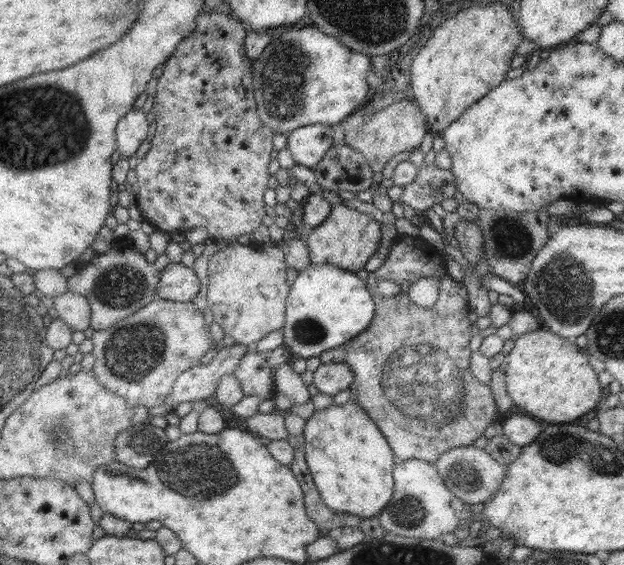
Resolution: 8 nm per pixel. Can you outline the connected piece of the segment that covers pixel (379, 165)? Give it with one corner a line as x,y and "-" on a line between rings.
370,97
366,99
361,107
358,107
350,114
346,121
342,124
345,134
345,144
352,147
356,152
362,153
364,158
368,160
368,165
374,173
381,172
386,164
399,153
412,151
416,148
420,149
422,139
430,133
430,127
425,114
419,108
419,105
412,100
411,97
396,101
396,103
378,110
372,118
365,120
364,112
360,112
362,108
371,103

